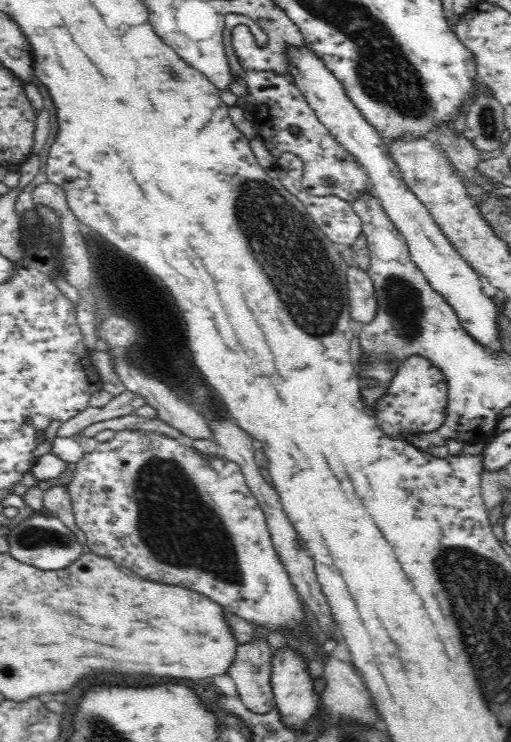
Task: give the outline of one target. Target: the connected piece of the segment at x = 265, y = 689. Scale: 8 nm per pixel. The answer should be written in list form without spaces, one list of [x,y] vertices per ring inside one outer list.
[[[259,631],[260,636],[254,641],[237,643],[234,658],[225,672],[232,678],[242,704],[259,714],[265,714],[275,705],[268,680],[272,650],[266,643],[266,632]]]

